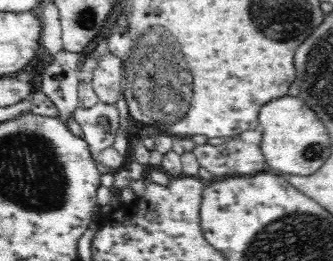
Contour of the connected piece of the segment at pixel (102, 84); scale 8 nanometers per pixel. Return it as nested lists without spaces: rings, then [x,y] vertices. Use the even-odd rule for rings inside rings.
[[[113,53],[103,54],[96,64],[90,84],[98,101],[105,105],[116,105],[121,99],[121,81],[123,81],[122,63]]]

